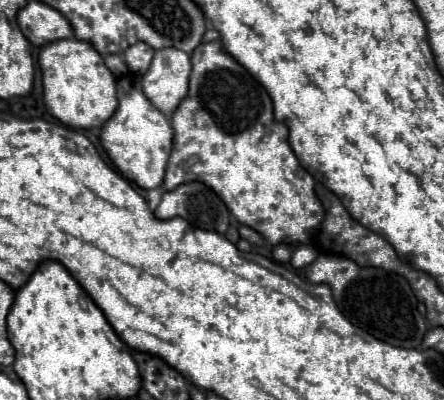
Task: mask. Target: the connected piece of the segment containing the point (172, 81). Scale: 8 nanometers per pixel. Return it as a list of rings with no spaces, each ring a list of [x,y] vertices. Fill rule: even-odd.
[[[161,48],[155,52],[153,62],[143,76],[143,92],[157,110],[161,110],[165,116],[171,116],[175,112],[175,106],[179,106],[179,102],[187,96],[189,72],[191,72],[191,56],[187,52],[175,48]]]

